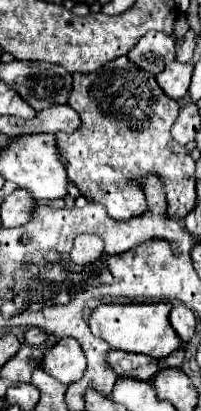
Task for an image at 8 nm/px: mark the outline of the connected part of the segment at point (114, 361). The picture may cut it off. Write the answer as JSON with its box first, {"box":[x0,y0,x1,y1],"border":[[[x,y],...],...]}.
{"box":[106,347,184,381],"border":[[[180,347],[178,351],[174,351],[174,355],[166,359],[146,359],[146,355],[126,355],[126,351],[108,351],[106,361],[110,363],[118,377],[146,381],[164,367],[182,367],[184,349]]]}

